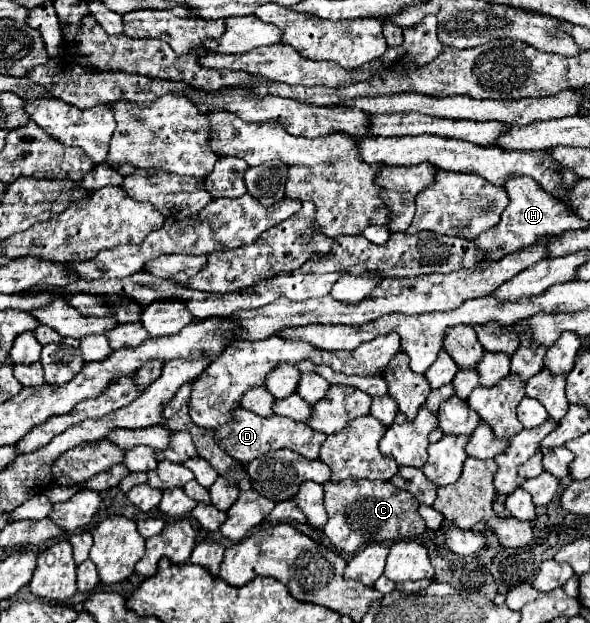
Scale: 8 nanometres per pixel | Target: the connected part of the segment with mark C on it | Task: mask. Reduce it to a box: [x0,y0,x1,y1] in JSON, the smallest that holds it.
[324,480,426,554]

